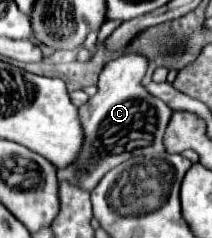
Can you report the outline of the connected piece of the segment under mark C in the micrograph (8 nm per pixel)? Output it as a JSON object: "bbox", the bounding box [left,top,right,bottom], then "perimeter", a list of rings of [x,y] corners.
{"bbox":[56,53,172,191],"perimeter":[[[130,53],[110,61],[104,67],[98,81],[98,93],[92,95],[86,105],[78,107],[78,117],[84,131],[82,149],[68,167],[56,169],[58,181],[68,181],[70,185],[90,191],[110,169],[130,157],[164,151],[162,137],[172,109],[160,99],[148,95],[142,87],[140,81],[146,73],[146,65],[148,61],[142,55]]]}

